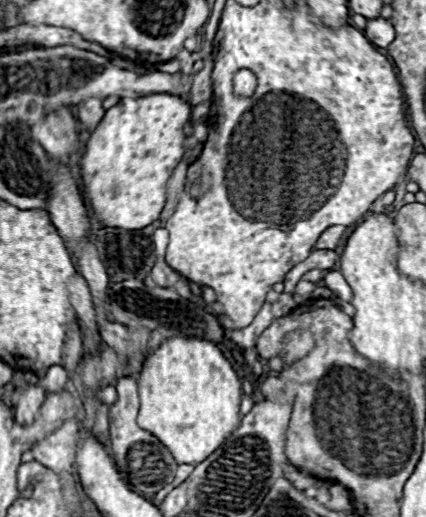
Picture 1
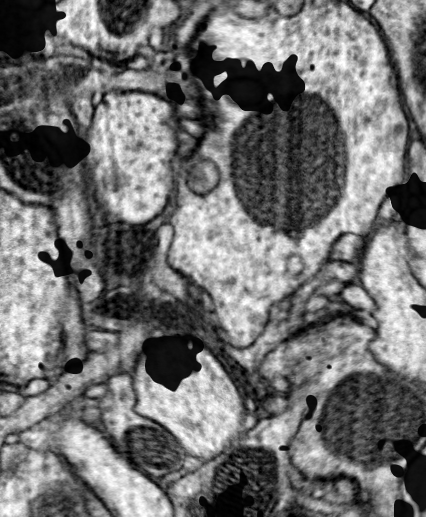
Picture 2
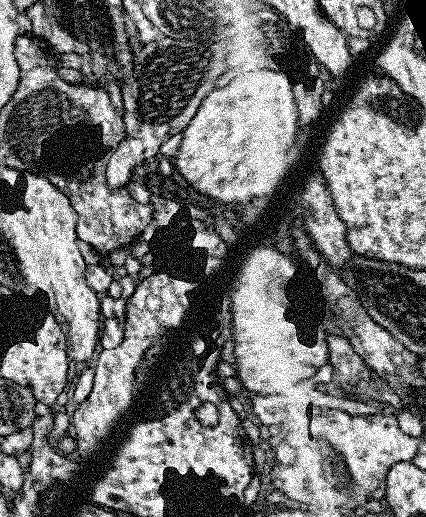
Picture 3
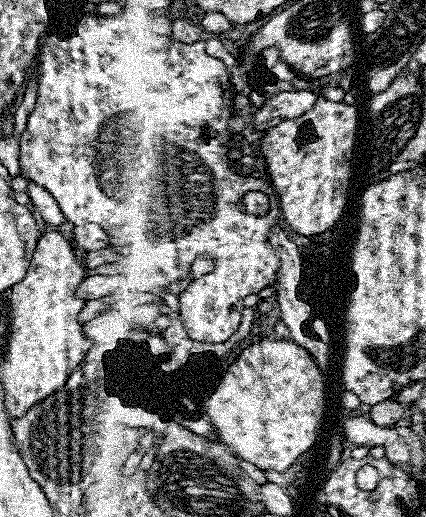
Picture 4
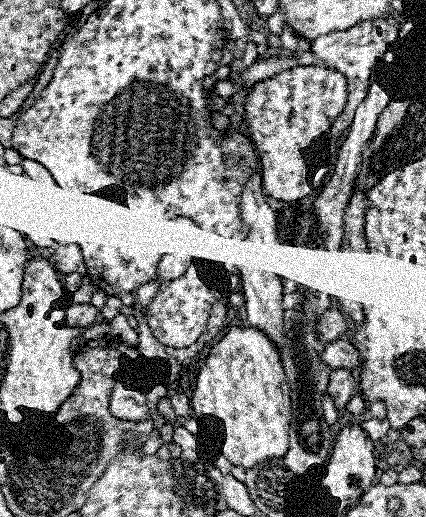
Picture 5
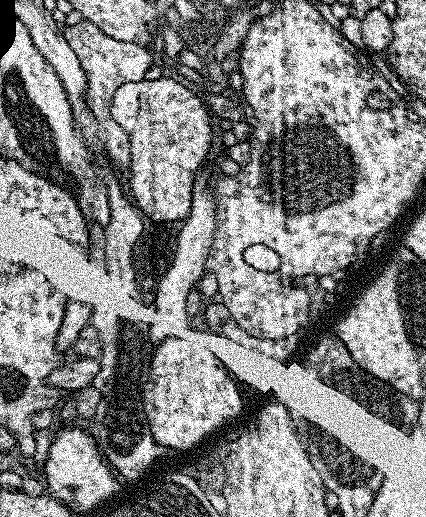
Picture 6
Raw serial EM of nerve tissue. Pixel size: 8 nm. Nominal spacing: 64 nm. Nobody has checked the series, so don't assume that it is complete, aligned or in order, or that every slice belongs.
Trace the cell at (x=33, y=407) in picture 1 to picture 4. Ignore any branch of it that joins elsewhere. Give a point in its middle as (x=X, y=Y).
(x=383, y=415)

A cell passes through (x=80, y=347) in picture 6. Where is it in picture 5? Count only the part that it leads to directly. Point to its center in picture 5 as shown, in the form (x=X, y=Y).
(x=332, y=323)

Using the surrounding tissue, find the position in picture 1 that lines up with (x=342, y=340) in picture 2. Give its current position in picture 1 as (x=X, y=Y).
(x=323, y=324)

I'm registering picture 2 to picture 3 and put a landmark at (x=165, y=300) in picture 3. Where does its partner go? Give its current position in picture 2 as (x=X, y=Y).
(x=282, y=264)

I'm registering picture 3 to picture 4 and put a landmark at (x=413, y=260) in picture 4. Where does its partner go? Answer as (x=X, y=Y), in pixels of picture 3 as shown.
(x=416, y=188)

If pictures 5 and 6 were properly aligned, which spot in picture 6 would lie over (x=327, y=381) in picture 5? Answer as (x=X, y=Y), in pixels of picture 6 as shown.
(x=103, y=390)

